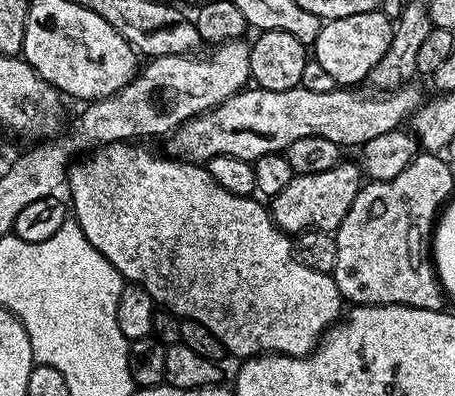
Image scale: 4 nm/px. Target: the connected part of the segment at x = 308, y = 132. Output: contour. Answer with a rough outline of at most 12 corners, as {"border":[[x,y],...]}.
{"border":[[244,88],[168,135],[171,158],[339,147],[412,119],[423,97]]}

